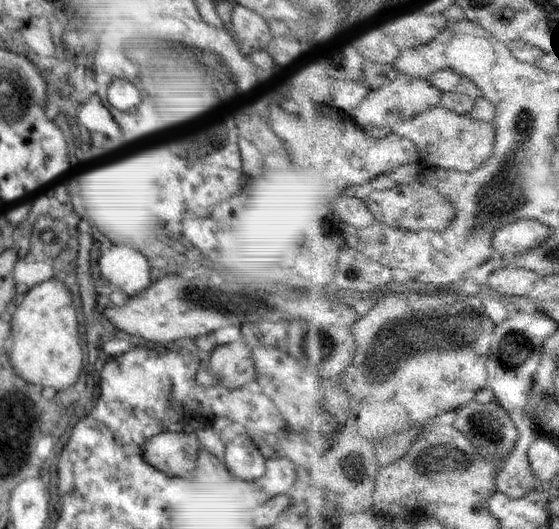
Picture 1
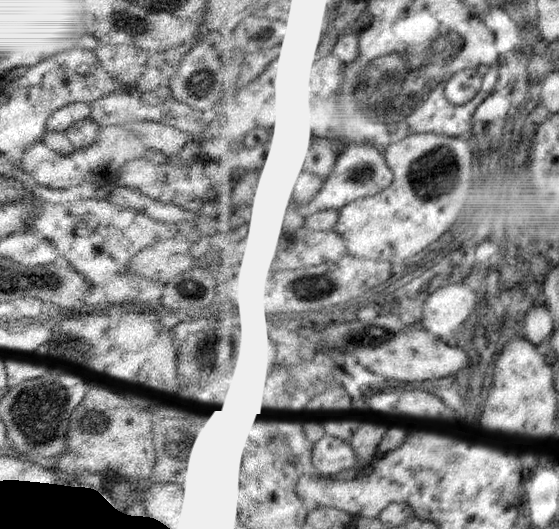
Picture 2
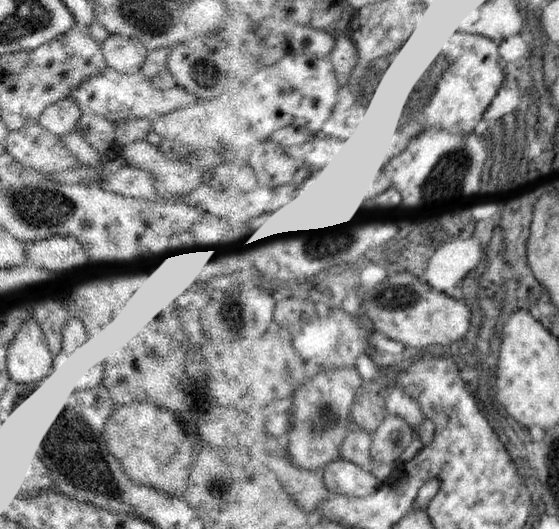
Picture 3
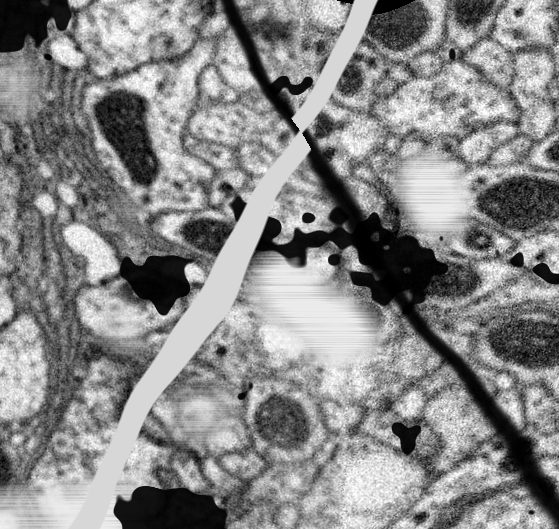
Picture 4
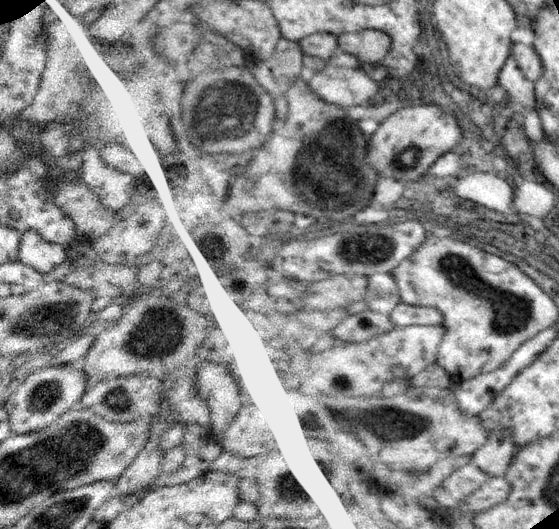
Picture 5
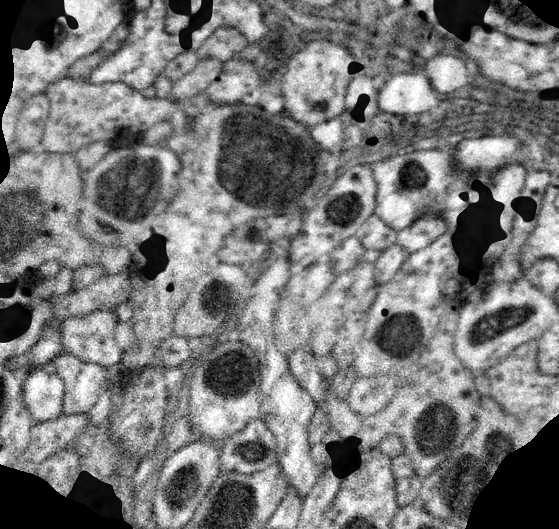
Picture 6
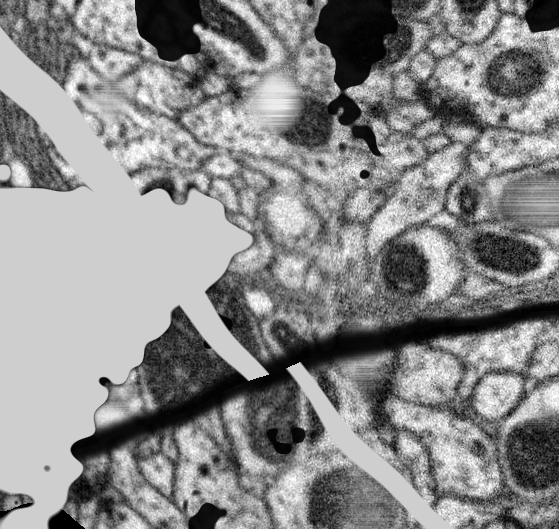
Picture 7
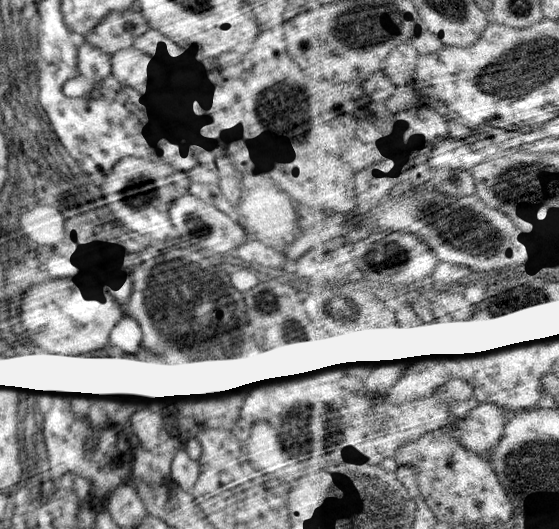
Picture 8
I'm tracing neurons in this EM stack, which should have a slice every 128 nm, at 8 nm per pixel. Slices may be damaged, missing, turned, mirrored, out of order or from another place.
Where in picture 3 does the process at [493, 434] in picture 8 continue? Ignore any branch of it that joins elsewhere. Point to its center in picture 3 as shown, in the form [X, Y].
[26, 360]

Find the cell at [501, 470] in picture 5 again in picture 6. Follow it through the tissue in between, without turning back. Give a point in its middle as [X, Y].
[546, 274]

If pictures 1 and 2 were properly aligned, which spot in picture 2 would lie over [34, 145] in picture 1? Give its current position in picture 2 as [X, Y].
[548, 145]

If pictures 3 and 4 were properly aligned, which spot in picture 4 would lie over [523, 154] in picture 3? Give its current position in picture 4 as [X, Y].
[51, 114]

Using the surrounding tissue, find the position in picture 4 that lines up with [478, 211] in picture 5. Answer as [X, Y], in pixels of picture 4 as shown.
[91, 210]

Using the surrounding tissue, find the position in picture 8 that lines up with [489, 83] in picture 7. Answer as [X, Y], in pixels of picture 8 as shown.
[472, 86]

